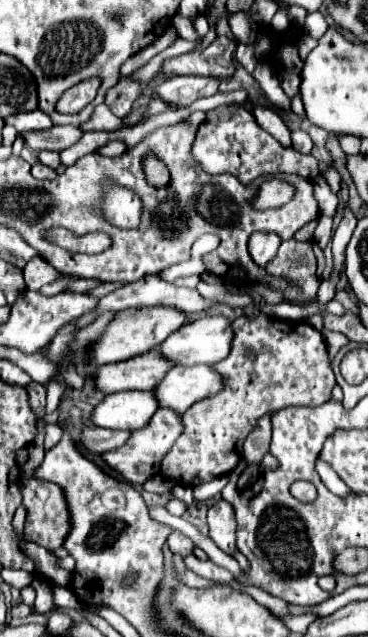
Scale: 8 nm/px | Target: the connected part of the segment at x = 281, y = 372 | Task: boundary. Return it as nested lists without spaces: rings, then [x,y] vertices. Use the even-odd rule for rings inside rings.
[[[259,314],[255,318],[241,316],[233,322],[235,338],[233,348],[227,360],[215,364],[217,372],[225,376],[225,388],[217,396],[211,396],[209,400],[203,400],[201,404],[193,404],[183,414],[185,432],[177,442],[173,444],[169,456],[165,456],[161,464],[161,474],[181,482],[181,484],[203,484],[217,476],[229,474],[241,460],[243,460],[243,442],[247,434],[255,428],[257,420],[269,412],[275,412],[279,408],[291,406],[291,404],[305,404],[305,406],[317,406],[327,400],[331,400],[331,392],[335,388],[335,376],[329,366],[327,356],[327,344],[319,330],[309,326],[307,322],[287,322],[287,320],[275,320],[265,314]]]

